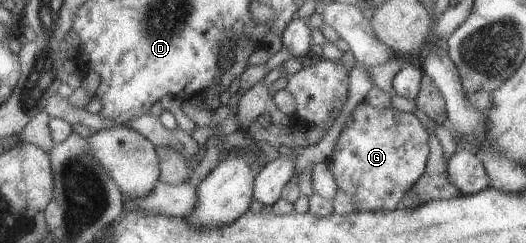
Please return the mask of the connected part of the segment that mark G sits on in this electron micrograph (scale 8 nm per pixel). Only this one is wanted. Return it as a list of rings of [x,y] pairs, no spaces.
[[[361,102],[348,116],[332,153],[331,172],[339,190],[358,202],[358,211],[392,211],[404,206],[404,197],[416,180],[427,170],[430,157],[429,134],[415,113],[373,108]]]

